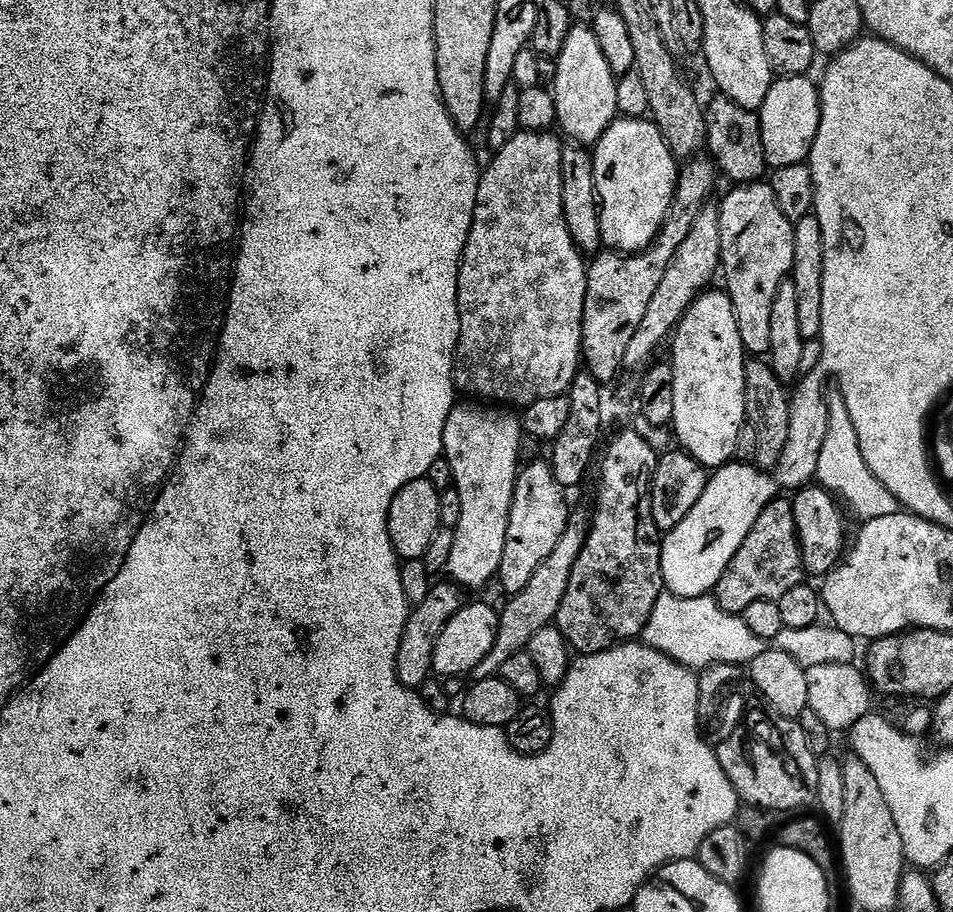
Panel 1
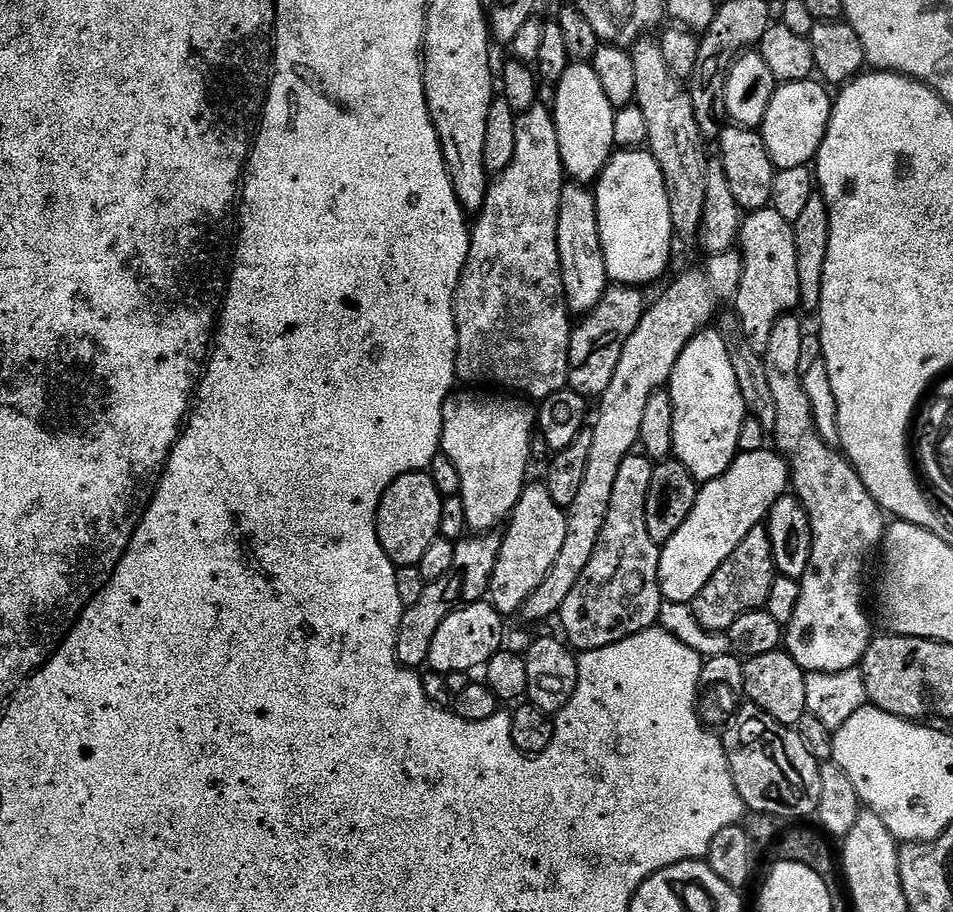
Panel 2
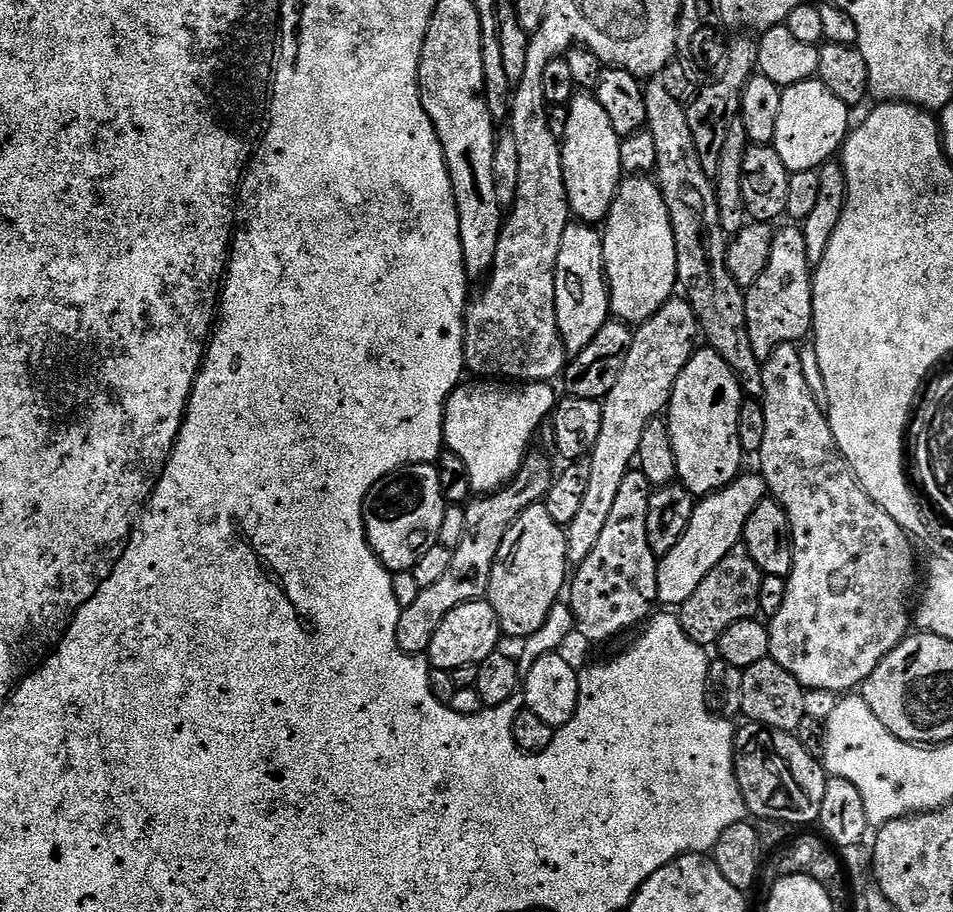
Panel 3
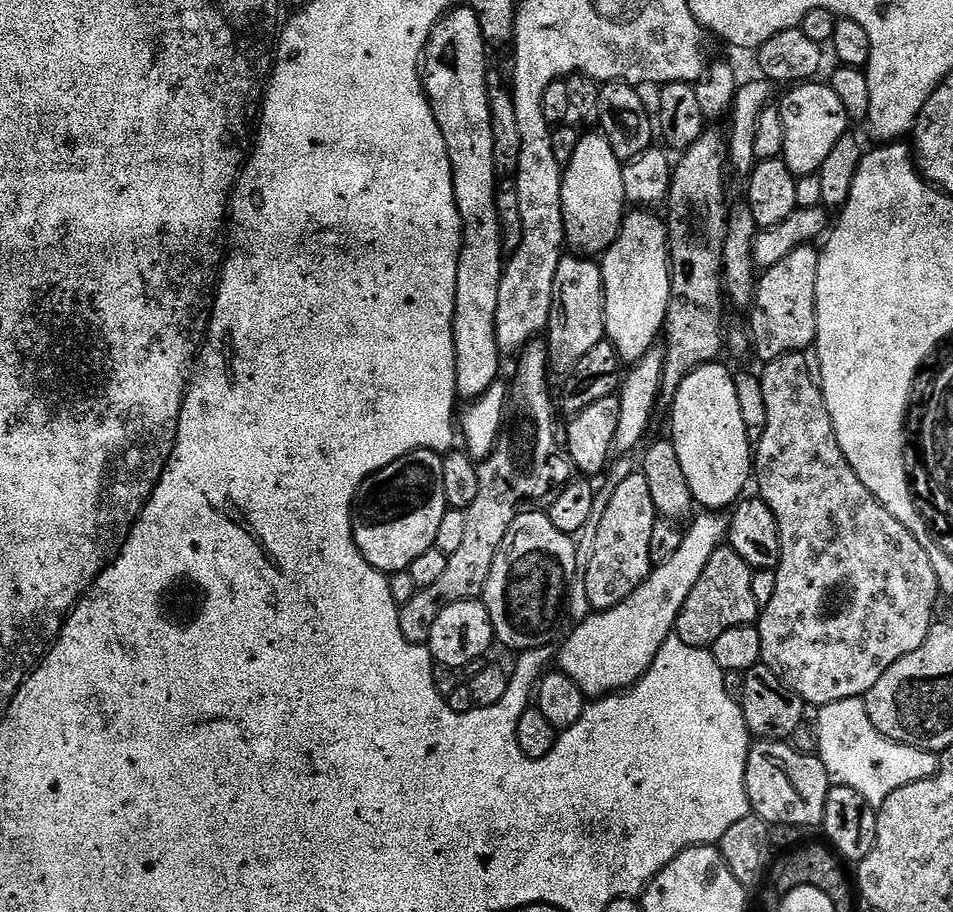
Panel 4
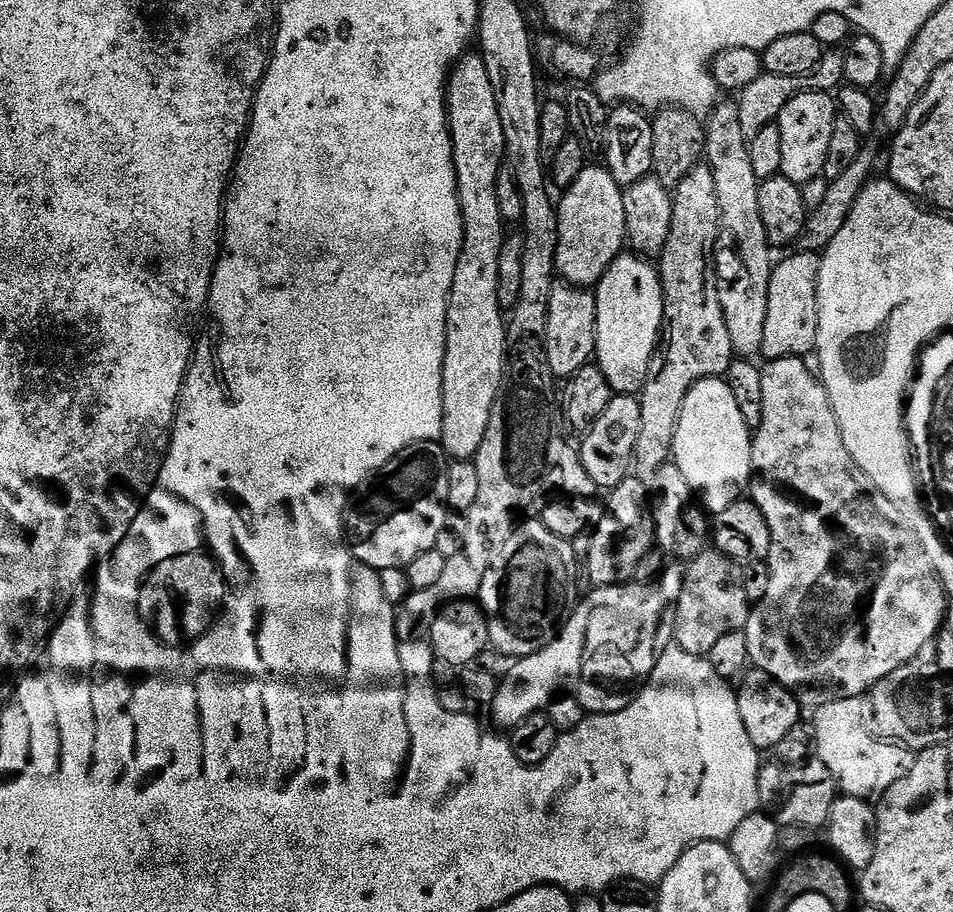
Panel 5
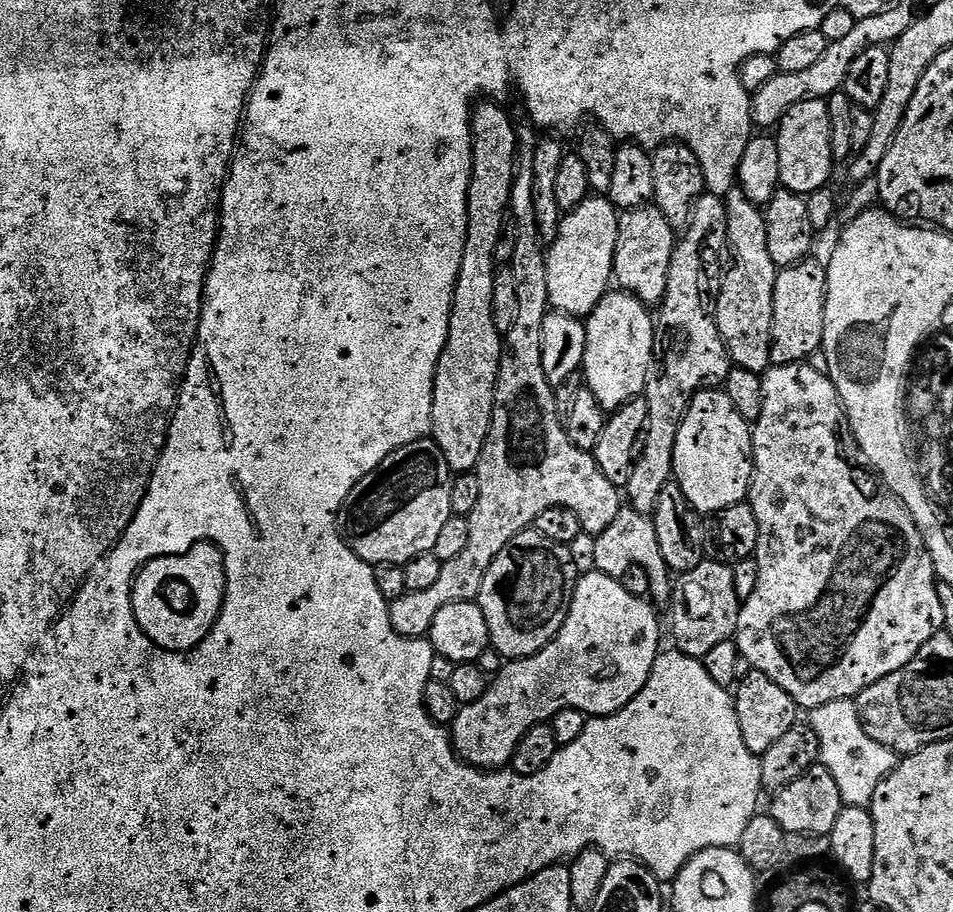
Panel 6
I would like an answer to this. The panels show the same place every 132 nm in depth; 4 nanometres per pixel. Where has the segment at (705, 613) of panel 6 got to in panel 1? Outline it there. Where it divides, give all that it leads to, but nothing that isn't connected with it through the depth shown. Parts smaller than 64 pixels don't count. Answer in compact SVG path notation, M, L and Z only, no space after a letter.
M777 498L762 510L753 529L742 542L738 554L734 554L730 566L726 566L722 578L715 586L714 599L718 607L729 616L740 616L746 606L751 606L754 602L779 602L784 594L805 583L805 580L798 526L794 522L791 499Z

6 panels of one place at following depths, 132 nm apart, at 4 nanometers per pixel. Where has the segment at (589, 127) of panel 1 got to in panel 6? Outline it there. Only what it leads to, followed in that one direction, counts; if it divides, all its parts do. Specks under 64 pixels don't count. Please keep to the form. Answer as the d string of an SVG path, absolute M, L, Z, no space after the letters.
M600 194L593 195L591 198L582 201L561 219L560 235L553 241L546 252L548 258L546 282L550 282L550 298L548 302L555 311L587 318L600 305L602 298L608 295L610 285L614 280L612 263L616 253L619 229L620 212L612 205L611 200Z

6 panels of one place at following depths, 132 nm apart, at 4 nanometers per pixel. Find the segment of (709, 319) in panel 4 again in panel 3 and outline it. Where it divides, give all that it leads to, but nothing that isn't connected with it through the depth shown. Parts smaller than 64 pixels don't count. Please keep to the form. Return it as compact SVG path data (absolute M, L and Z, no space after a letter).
M752 34L740 35L744 36L738 37L729 46L724 60L722 56L722 63L715 73L717 74L716 81L706 85L705 88L703 85L687 105L690 134L694 134L694 146L698 149L698 162L702 162L702 170L706 170L706 174L711 177L715 177L718 170L718 161L722 159L722 146L726 143L726 134L739 117L744 87L748 85L748 79L754 74L758 62L759 39Z

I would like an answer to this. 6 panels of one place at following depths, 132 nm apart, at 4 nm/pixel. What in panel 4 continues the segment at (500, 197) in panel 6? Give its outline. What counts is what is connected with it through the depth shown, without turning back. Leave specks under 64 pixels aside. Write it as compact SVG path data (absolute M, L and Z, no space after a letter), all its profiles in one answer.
M457 6L453 8L451 12L446 12L440 17L440 21L436 23L434 30L430 34L428 46L425 48L422 57L424 90L428 94L428 104L434 110L434 118L438 122L438 130L446 142L448 161L452 167L452 181L454 182L456 205L460 211L462 226L464 227L464 244L460 247L458 286L456 287L456 305L454 306L454 322L452 323L452 329L454 330L454 350L456 351L456 394L457 397L464 402L477 400L486 390L490 390L492 384L497 383L499 376L496 375L500 372L500 359L502 359L502 353L496 341L496 315L498 314L498 286L502 282L506 255L503 252L502 238L500 237L498 210L495 209L495 198L498 191L498 181L496 182L498 173L494 166L494 130L490 122L490 98L488 97L488 74L490 65L488 65L488 55L490 55L490 49L488 45L484 43L484 39L482 38L482 26L478 26L478 18L474 14L474 10L467 6Z

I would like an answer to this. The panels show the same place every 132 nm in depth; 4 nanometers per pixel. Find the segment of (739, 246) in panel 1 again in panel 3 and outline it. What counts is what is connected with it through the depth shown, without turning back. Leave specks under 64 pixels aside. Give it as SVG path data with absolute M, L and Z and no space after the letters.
M788 226L775 233L772 239L772 249L766 270L762 270L762 278L754 282L744 293L746 302L746 330L750 330L750 346L754 350L754 358L763 362L778 350L783 344L796 344L804 335L813 331L812 315L814 302L812 301L812 277L814 266L806 252L806 238L803 227Z

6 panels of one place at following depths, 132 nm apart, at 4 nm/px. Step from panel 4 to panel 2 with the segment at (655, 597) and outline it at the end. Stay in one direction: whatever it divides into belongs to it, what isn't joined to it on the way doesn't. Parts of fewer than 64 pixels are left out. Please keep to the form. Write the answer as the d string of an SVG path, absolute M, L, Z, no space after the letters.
M770 448L762 451L739 453L732 465L717 480L709 480L697 491L694 510L690 510L690 518L682 522L682 530L674 534L660 549L660 587L662 596L669 604L691 605L692 599L714 578L714 570L734 554L738 542L742 542L750 530L759 527L768 515L778 497L787 493L791 483L791 472L783 455Z

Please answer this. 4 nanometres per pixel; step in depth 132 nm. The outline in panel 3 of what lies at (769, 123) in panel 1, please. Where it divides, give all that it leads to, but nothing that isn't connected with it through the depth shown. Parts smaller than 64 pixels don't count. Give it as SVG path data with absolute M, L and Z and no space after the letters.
M819 78L803 80L783 89L782 106L778 109L778 126L771 147L776 149L782 166L789 174L802 170L819 170L841 151L848 139L850 108Z

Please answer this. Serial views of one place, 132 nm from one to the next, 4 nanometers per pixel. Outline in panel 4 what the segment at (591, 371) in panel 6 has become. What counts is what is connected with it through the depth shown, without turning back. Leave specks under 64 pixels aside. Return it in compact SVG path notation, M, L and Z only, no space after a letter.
M632 210L624 217L624 227L617 238L603 253L600 273L604 275L604 335L618 350L621 361L635 362L651 348L657 347L664 323L668 317L670 302L670 274L668 273L668 250L670 232L648 210Z

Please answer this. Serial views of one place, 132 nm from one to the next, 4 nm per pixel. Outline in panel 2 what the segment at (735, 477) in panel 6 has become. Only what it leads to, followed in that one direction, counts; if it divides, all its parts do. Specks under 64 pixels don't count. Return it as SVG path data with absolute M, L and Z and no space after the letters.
M706 327L682 350L672 371L670 391L674 402L675 459L690 470L696 481L717 480L740 452L738 433L746 415L738 378L734 378L734 366L730 366L730 354L719 330Z

